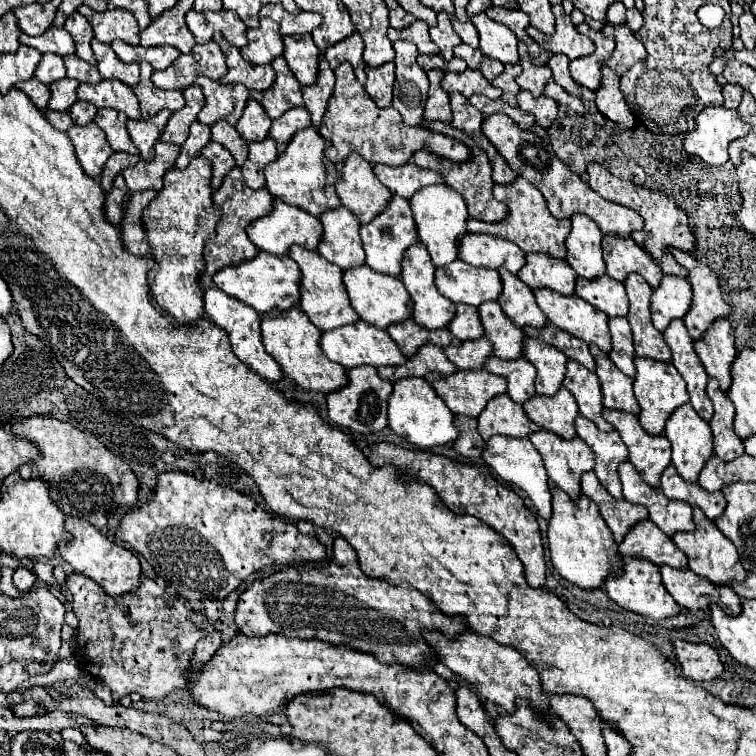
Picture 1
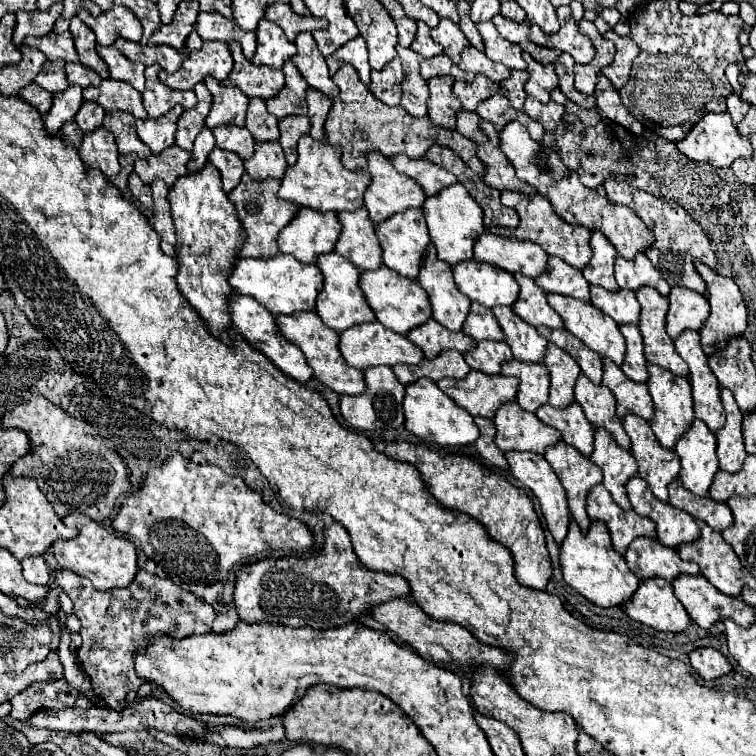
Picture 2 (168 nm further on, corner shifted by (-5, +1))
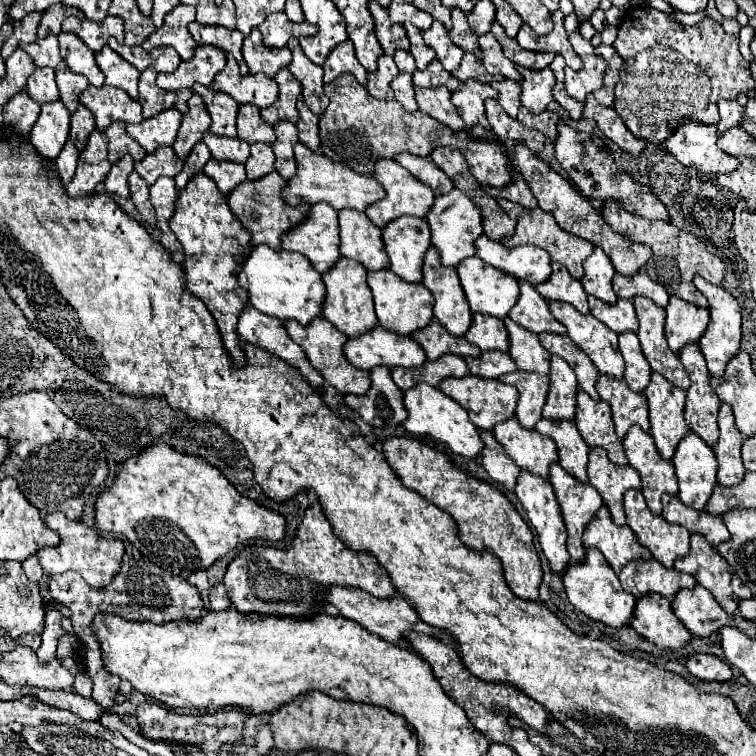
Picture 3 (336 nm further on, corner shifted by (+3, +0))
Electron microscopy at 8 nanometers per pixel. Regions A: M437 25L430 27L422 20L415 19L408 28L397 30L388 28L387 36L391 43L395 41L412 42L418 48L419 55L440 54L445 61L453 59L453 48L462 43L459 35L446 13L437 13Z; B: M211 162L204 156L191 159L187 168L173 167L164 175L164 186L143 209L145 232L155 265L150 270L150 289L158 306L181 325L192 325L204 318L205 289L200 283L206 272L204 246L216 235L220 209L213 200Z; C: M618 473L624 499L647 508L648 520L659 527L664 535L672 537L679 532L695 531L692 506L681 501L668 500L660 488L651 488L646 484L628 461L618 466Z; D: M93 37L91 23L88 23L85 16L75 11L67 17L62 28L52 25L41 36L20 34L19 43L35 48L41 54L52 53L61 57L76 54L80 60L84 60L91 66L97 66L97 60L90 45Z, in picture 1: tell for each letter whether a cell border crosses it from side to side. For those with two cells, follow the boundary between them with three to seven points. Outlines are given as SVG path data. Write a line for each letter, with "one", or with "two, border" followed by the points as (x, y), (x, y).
A: two, border (430, 27), (430, 40), (440, 53)
B: one
C: one
D: two, border (62, 28), (70, 35), (75, 53)

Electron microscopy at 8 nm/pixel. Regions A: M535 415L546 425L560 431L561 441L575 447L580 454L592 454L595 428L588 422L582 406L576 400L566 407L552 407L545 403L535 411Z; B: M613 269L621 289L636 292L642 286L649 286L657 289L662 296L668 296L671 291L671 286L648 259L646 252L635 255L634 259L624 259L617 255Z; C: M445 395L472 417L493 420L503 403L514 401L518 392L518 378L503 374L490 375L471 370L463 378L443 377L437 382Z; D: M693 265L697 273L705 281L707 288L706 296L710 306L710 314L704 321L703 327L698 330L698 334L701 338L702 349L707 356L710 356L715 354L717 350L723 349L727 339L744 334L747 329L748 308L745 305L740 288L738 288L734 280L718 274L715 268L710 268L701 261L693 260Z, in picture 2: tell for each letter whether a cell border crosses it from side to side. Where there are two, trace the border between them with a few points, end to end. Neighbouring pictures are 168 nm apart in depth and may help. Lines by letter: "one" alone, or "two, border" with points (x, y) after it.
A: one
B: one
C: one
D: one

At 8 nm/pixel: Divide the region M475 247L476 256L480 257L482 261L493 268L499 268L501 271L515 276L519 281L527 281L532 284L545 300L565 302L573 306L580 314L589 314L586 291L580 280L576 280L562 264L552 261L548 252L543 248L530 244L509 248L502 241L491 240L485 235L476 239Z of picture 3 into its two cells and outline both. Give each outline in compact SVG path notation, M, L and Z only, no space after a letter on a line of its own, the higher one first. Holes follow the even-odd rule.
M483 235L476 239L475 247L476 256L486 264L532 286L538 287L552 274L553 261L548 252L538 246L528 244L509 248L502 241L494 241Z
M552 262L552 274L549 275L548 280L539 284L536 290L547 301L565 302L580 314L589 314L587 295L582 283L558 262Z

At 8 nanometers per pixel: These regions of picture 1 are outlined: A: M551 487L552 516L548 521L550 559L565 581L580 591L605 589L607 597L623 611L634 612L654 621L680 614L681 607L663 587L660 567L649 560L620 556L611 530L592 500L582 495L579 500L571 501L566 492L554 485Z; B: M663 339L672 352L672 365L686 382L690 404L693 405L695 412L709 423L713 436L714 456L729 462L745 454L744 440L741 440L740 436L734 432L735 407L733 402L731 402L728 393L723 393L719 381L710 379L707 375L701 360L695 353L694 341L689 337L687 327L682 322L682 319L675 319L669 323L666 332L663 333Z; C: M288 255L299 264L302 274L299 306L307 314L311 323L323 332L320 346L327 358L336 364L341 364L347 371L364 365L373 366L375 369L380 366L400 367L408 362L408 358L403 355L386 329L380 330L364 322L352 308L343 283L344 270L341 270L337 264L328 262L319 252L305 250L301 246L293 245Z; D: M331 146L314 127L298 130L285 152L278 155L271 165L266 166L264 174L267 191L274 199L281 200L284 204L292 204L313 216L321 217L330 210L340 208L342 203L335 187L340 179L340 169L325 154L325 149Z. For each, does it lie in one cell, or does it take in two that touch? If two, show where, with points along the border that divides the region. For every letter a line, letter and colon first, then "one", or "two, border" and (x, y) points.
A: two, border (622, 557), (622, 572), (615, 577), (610, 577), (604, 583), (604, 588)
B: two, border (709, 378), (705, 385), (706, 394), (713, 407), (709, 422)
C: two, border (359, 319), (339, 327), (326, 329), (323, 332)
D: one

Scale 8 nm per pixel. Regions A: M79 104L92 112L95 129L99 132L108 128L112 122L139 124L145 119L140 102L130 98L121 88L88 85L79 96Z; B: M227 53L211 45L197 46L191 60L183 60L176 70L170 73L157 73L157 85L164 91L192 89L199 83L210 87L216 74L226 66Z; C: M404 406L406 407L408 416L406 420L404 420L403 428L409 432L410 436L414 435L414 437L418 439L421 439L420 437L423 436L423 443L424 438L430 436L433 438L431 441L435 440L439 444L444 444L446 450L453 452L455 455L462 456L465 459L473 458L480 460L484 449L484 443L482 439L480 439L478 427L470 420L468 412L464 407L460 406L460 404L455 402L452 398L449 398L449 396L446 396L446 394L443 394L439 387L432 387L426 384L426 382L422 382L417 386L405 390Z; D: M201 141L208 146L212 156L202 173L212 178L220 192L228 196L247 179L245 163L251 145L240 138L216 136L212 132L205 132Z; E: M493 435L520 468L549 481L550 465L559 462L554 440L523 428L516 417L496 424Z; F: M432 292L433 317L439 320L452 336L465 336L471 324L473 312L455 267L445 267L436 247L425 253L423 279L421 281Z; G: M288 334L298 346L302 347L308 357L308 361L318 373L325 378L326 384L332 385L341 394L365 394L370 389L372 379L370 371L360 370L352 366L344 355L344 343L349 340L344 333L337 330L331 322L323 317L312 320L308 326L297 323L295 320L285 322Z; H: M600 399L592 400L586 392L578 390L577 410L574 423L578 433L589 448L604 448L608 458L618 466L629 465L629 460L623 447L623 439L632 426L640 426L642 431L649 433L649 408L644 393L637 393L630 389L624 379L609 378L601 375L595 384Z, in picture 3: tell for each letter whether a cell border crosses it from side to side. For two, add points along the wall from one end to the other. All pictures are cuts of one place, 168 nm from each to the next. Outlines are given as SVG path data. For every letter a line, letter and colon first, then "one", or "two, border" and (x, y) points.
A: one
B: one
C: one
D: two, border (212, 159), (237, 161), (244, 165)
E: one
F: one
G: one
H: two, border (600, 399), (608, 405), (614, 430), (622, 439)

